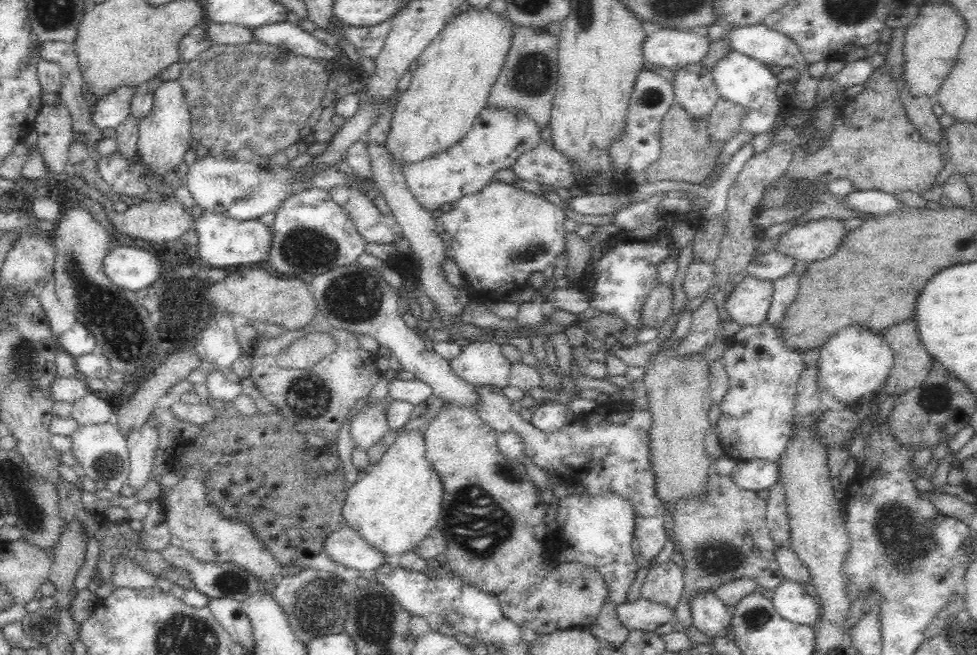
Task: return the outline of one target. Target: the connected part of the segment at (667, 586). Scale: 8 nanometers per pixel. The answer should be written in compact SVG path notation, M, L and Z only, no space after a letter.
M672 560L649 567L641 586L640 596L650 602L664 604L675 610L683 594L685 580L682 572L678 564Z

